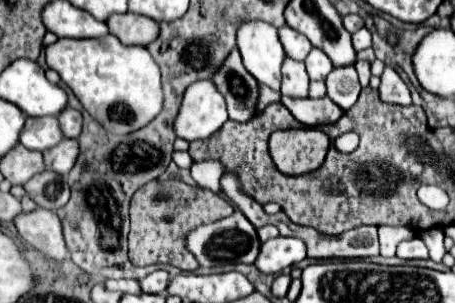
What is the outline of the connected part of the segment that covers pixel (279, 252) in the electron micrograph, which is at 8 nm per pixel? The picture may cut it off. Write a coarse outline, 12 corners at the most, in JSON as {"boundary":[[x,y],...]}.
{"boundary":[[277,237],[261,245],[255,265],[281,273],[307,257],[299,237]]}

